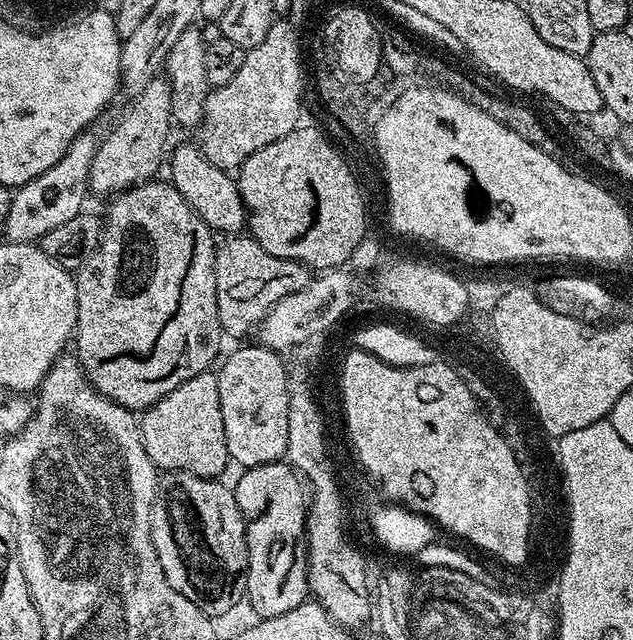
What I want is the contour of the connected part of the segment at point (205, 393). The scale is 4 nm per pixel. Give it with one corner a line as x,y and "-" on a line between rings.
207,372
184,380
156,404
140,414
144,452
162,472
188,472
201,478
221,479
231,465
228,440
224,440
224,416
220,412
217,373

